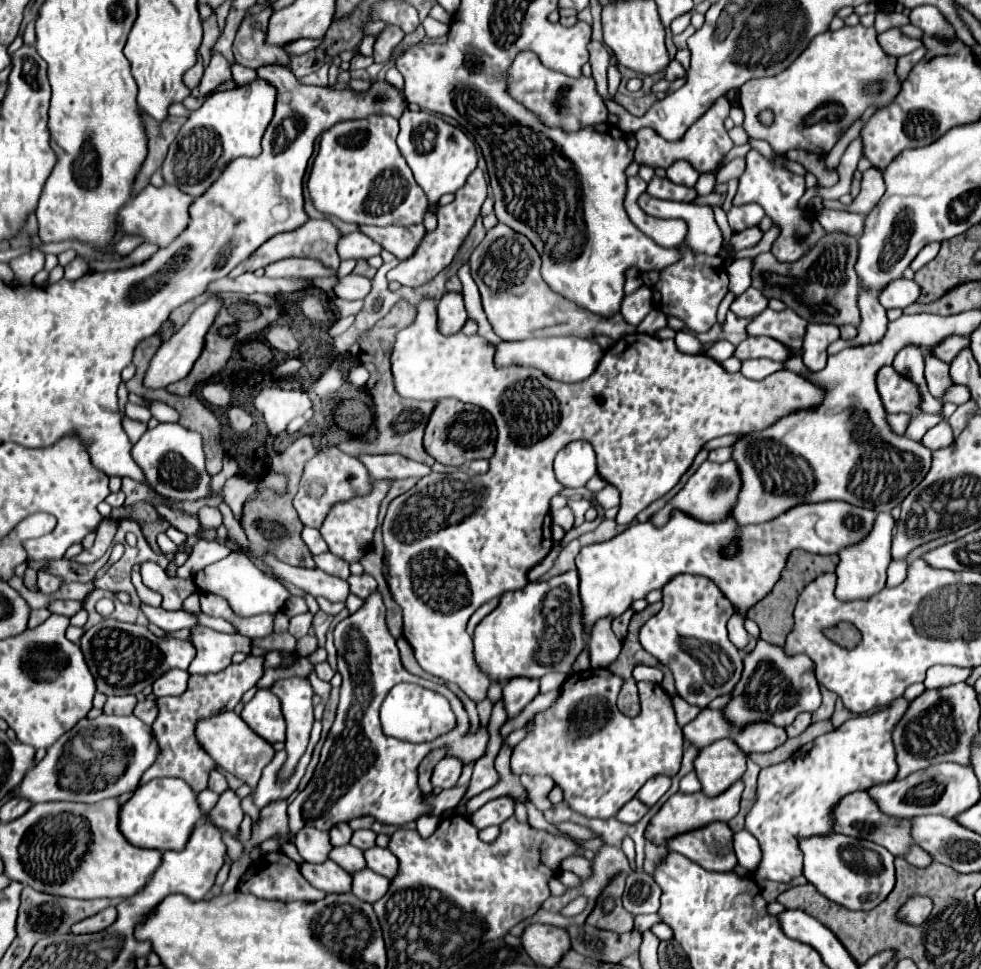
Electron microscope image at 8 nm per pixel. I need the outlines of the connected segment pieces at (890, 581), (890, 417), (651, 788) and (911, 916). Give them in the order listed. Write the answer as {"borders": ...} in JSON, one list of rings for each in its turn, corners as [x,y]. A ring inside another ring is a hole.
{"borders":[[[[893,560],[887,570],[887,586],[899,586],[905,576],[907,576],[907,562]]],[[[887,414],[887,422],[889,422],[889,428],[891,428],[895,434],[905,436],[911,418],[909,418],[909,414]]],[[[653,776],[649,782],[641,786],[641,790],[635,794],[637,800],[641,800],[645,806],[653,806],[671,786],[669,776]]],[[[913,896],[899,909],[898,916],[909,924],[921,925],[929,918],[932,908],[933,903],[930,898],[916,896],[916,903],[914,903]],[[902,911],[904,911],[904,917],[902,917]]]]}

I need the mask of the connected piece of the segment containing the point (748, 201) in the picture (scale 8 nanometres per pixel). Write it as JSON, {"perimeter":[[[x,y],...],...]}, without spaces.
{"perimeter":[[[751,150],[747,154],[747,168],[745,168],[745,172],[739,178],[739,188],[737,188],[737,194],[733,198],[733,208],[727,214],[729,226],[731,226],[733,232],[741,232],[745,228],[757,226],[761,222],[761,218],[767,214],[773,220],[773,224],[779,228],[779,236],[777,236],[777,240],[771,246],[773,256],[777,260],[781,260],[781,262],[783,260],[795,262],[801,256],[805,256],[817,244],[817,240],[823,238],[823,234],[825,234],[821,228],[803,224],[807,216],[815,218],[815,212],[811,212],[809,208],[801,208],[799,206],[799,200],[801,200],[803,192],[805,192],[803,176],[797,176],[797,174],[785,170],[779,162],[771,164],[757,150]]]}

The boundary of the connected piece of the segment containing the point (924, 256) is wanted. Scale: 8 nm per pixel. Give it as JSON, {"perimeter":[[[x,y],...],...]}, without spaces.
{"perimeter":[[[931,242],[929,246],[925,246],[919,254],[917,254],[917,258],[911,262],[911,268],[913,268],[913,272],[917,272],[917,270],[921,270],[927,262],[931,262],[933,258],[935,258],[935,254],[939,252],[939,242]]]}

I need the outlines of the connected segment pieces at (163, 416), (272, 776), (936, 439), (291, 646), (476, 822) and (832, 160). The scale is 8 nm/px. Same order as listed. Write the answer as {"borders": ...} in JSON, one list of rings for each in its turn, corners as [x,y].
{"borders":[[[[149,402],[149,410],[151,410],[151,414],[153,414],[159,422],[179,422],[177,410],[173,410],[173,408],[167,406],[167,404]]],[[[315,720],[309,746],[307,746],[305,754],[301,756],[301,762],[297,762],[297,770],[293,770],[293,778],[289,778],[289,782],[285,782],[285,786],[277,786],[277,770],[281,770],[281,766],[285,766],[285,750],[281,750],[281,752],[275,754],[275,758],[271,760],[271,764],[265,766],[263,776],[261,776],[261,780],[259,780],[257,788],[255,788],[255,794],[253,794],[255,806],[261,809],[261,806],[265,806],[265,804],[269,804],[273,800],[287,798],[297,788],[297,784],[299,784],[301,776],[305,774],[305,768],[307,768],[307,764],[311,760],[313,748],[319,742],[319,736],[321,736],[321,722]]],[[[939,422],[935,428],[931,428],[925,436],[923,436],[923,446],[927,446],[929,450],[937,450],[937,448],[945,448],[953,444],[953,432],[951,426],[947,422]]],[[[288,632],[283,634],[272,633],[264,638],[253,638],[252,647],[258,646],[268,651],[286,650],[294,652],[296,649],[297,640]]],[[[501,796],[501,798],[487,802],[475,814],[471,814],[469,822],[475,828],[487,828],[491,824],[501,824],[503,820],[507,820],[511,816],[513,816],[513,802],[507,796]]],[[[857,120],[857,122],[855,122],[855,126],[851,126],[851,128],[849,128],[849,130],[847,130],[845,134],[840,138],[837,144],[835,144],[832,150],[826,154],[824,161],[828,170],[836,171],[840,163],[840,159],[845,152],[845,149],[851,141],[860,136],[860,132],[861,122]]]]}

